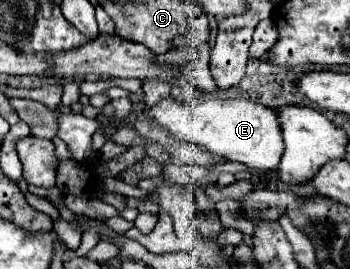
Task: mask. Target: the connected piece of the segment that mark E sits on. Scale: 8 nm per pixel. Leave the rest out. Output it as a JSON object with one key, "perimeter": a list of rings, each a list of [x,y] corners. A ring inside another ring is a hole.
{"perimeter":[[[204,95],[190,105],[182,105],[168,97],[162,99],[150,111],[150,115],[160,127],[168,129],[172,135],[200,143],[200,147],[208,149],[216,157],[244,163],[250,169],[270,169],[270,171],[278,169],[284,151],[278,111],[264,107],[262,103],[250,99],[218,99],[214,95]]]}

